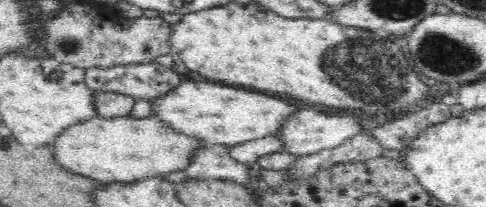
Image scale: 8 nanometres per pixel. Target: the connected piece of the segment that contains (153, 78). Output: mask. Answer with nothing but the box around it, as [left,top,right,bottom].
[86,61,183,101]

